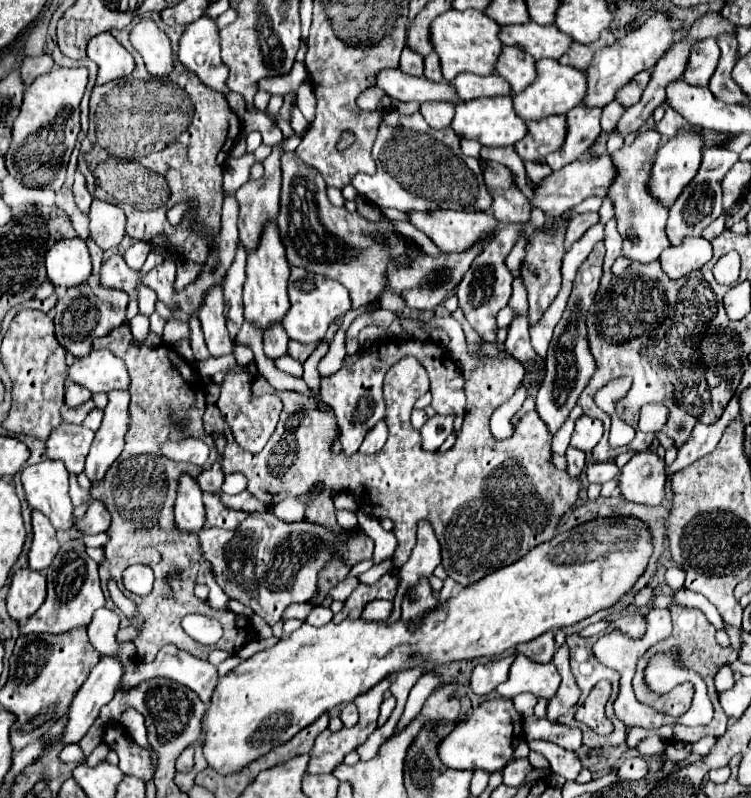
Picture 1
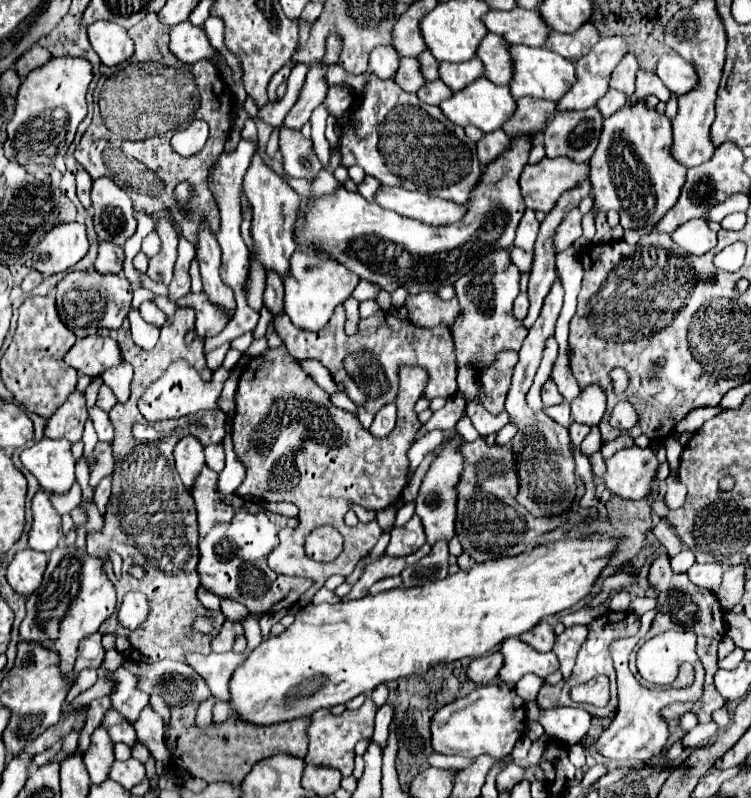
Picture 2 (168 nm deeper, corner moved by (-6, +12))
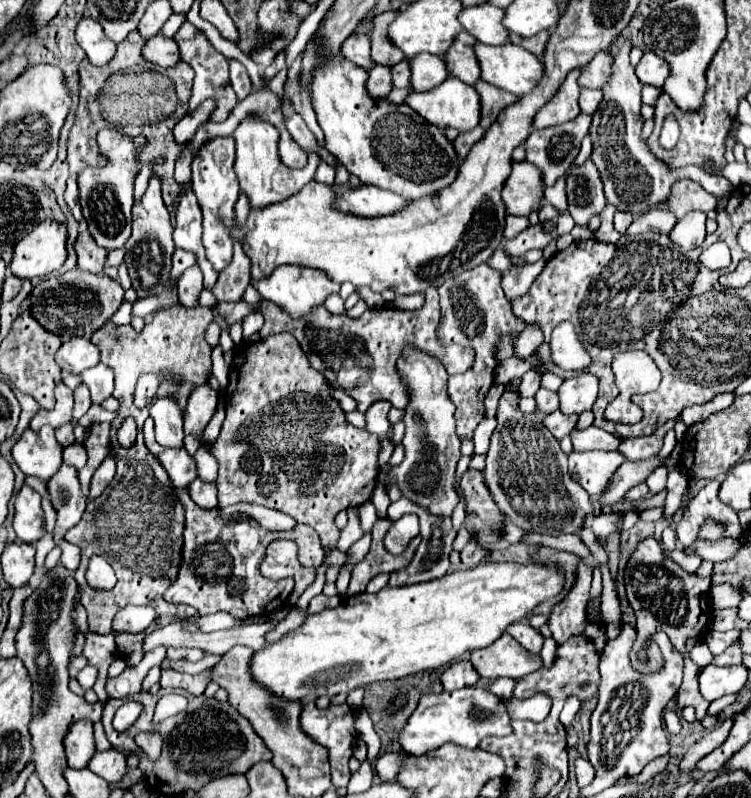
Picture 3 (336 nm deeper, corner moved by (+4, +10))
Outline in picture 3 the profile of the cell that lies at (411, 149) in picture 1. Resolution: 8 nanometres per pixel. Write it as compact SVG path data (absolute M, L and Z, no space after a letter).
M340 53L334 55L324 67L320 67L314 73L310 95L318 115L318 125L326 135L326 149L364 185L376 185L382 189L396 191L408 201L438 193L440 189L450 185L450 181L454 181L454 177L458 175L458 165L460 165L460 157L452 141L442 133L442 129L426 123L424 117L418 117L418 113L414 113L414 109L410 109L406 103L394 105L388 103L384 97L380 99L370 97L366 89L366 81L368 81L368 73L356 67L354 63L346 61Z

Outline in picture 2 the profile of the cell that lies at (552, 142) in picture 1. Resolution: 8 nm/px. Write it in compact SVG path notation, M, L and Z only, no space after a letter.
M520 97L516 99L516 111L512 117L502 125L508 137L524 135L538 135L548 121L548 115L556 111L556 103L548 103L544 99Z

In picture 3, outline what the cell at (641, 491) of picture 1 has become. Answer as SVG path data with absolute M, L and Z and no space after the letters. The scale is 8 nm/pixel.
M574 451L568 455L572 477L592 497L600 497L606 491L606 483L610 483L610 477L624 461L626 457L620 451Z

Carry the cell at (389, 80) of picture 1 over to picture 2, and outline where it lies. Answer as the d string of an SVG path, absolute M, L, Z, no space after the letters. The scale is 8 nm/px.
M378 45L370 53L370 71L374 75L380 75L382 79L392 79L398 63L400 63L400 57L396 55L396 51L392 51L390 45Z

